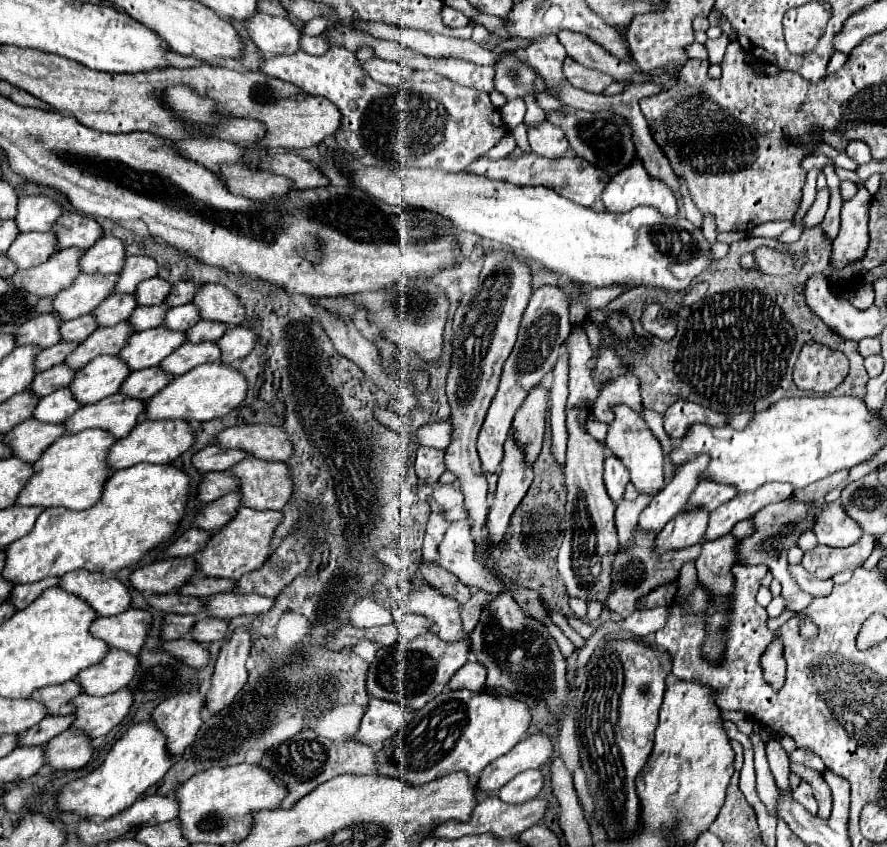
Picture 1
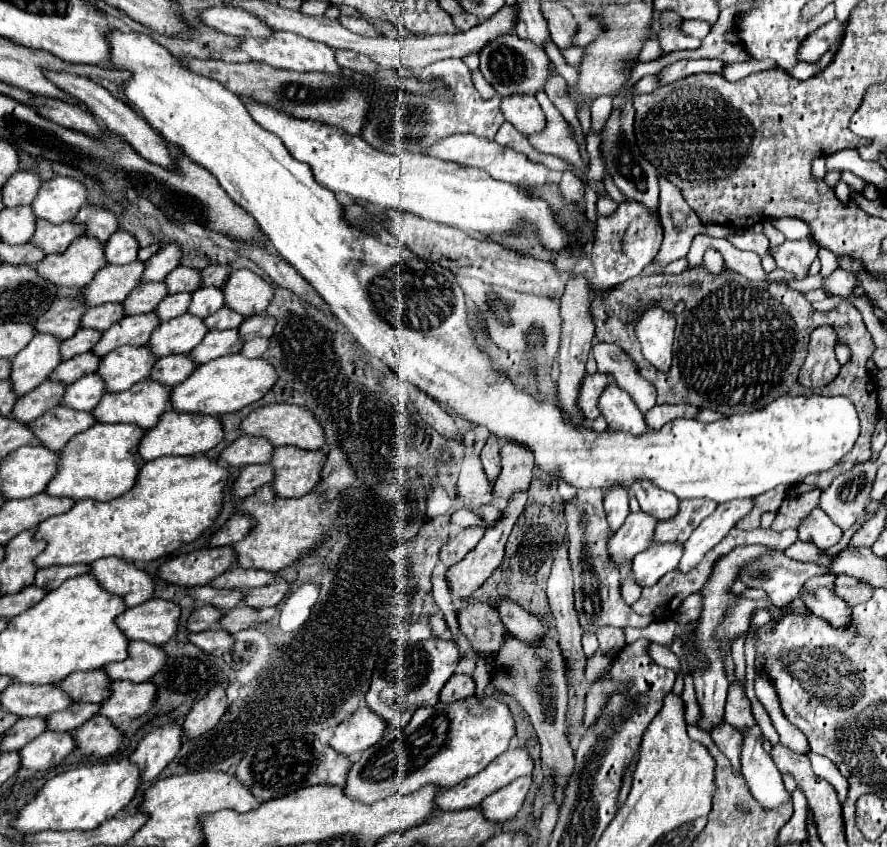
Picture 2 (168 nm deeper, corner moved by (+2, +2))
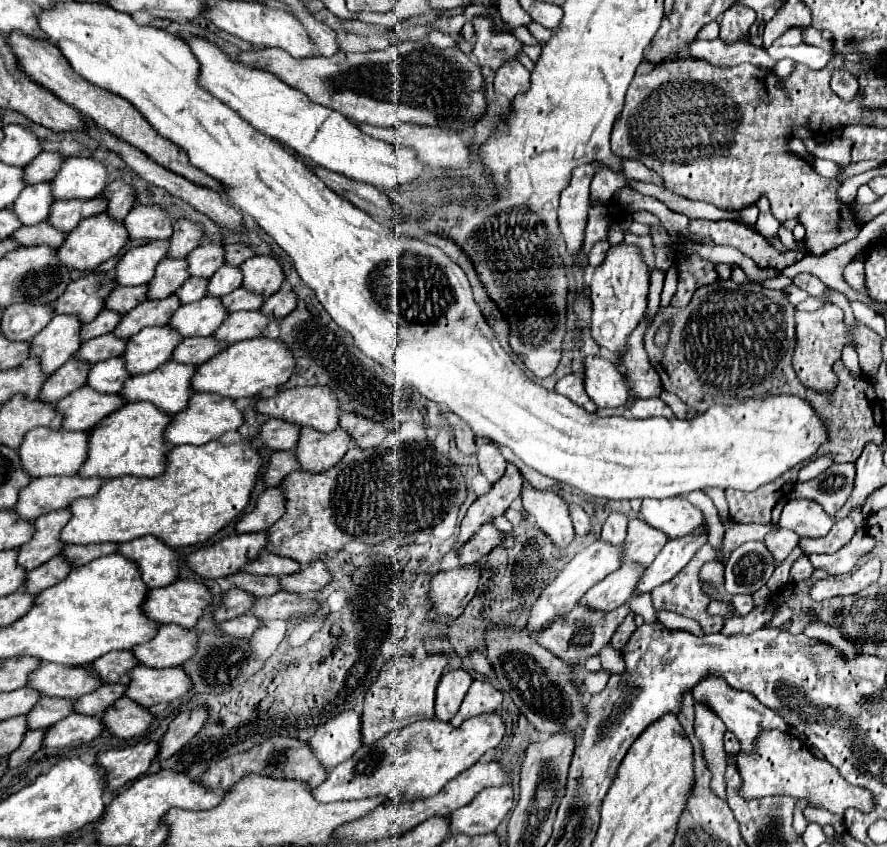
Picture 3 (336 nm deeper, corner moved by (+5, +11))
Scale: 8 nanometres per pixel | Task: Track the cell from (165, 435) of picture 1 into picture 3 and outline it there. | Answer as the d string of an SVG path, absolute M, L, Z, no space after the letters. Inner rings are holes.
M196 392L190 398L190 406L174 416L174 422L166 428L166 440L174 446L178 444L208 444L210 440L218 440L224 432L238 430L244 424L244 412L238 410L236 402L232 398L224 398L220 394L210 392Z

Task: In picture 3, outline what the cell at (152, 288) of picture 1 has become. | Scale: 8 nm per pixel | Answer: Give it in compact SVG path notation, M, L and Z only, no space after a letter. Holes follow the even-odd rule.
M204 242L196 250L192 250L188 256L188 268L192 276L204 276L210 278L226 260L224 246L220 242Z

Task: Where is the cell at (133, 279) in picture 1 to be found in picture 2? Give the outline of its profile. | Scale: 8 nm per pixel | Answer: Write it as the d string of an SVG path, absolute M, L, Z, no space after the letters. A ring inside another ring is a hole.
M175 243L163 245L155 255L151 255L145 261L145 271L141 275L141 283L145 281L163 281L169 271L173 271L179 265L181 251Z

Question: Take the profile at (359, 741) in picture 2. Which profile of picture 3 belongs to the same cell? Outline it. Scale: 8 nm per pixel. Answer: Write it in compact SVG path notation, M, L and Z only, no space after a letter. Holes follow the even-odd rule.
M346 710L340 716L328 720L308 740L308 746L324 770L332 770L340 762L350 760L350 756L354 756L354 752L362 746L360 714Z

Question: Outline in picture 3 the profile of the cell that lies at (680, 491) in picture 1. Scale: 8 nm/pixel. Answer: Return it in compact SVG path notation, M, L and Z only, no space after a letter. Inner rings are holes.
M594 540L586 550L576 554L564 566L564 570L552 580L552 584L540 594L538 602L530 610L530 616L524 624L524 630L534 632L534 630L540 630L540 628L546 628L552 622L556 622L558 618L562 618L564 614L568 614L572 610L572 606L576 606L580 602L580 598L586 594L586 590L590 590L594 584L604 580L610 572L620 568L620 558L622 558L622 546L612 546L604 540Z

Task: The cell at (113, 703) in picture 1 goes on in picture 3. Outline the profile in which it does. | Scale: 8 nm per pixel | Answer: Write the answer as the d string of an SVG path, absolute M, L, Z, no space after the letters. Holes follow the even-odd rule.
M136 666L130 672L130 686L126 696L142 706L154 706L160 702L170 702L184 696L190 690L190 680L184 668L150 668Z

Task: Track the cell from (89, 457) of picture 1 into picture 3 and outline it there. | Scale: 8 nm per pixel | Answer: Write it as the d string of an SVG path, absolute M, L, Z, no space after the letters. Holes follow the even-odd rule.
M132 402L114 414L100 420L90 430L90 454L84 466L80 468L80 476L100 476L100 478L118 478L126 474L154 478L166 470L168 450L172 450L170 442L164 440L164 430L172 422L172 414L158 410L152 402Z

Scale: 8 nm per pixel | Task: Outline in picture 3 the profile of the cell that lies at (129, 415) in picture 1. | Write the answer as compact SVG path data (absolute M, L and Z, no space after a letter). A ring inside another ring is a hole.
M170 360L156 368L154 372L128 378L120 394L128 402L150 400L160 410L168 414L178 414L188 406L190 394L194 394L192 388L194 372L196 366Z

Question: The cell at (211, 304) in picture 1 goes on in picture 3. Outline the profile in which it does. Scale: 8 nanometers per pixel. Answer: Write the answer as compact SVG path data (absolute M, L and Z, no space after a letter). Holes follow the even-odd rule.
M272 256L248 258L240 268L244 274L242 286L246 290L252 290L262 296L272 296L274 292L280 290L282 282L284 282L284 272L282 272L278 260Z

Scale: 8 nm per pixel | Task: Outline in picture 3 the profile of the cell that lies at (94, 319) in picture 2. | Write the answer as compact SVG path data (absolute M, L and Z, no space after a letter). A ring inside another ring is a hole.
M118 286L110 298L106 298L106 308L126 314L134 306L138 306L142 300L148 298L148 286Z

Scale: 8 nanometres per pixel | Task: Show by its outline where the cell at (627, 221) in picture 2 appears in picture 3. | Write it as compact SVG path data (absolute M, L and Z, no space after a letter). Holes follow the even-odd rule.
M626 242L612 246L602 266L594 268L594 280L592 280L592 338L602 346L608 348L616 360L622 358L628 336L632 330L642 322L646 304L648 304L648 268L640 256L640 250L636 246L628 246Z

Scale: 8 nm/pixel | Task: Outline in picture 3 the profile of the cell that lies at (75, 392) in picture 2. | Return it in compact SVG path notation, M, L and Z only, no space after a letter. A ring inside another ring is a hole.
M122 356L110 358L96 362L88 374L88 386L92 386L98 392L108 392L108 394L118 394L122 390L122 382L130 372L126 370L126 362L122 362Z

